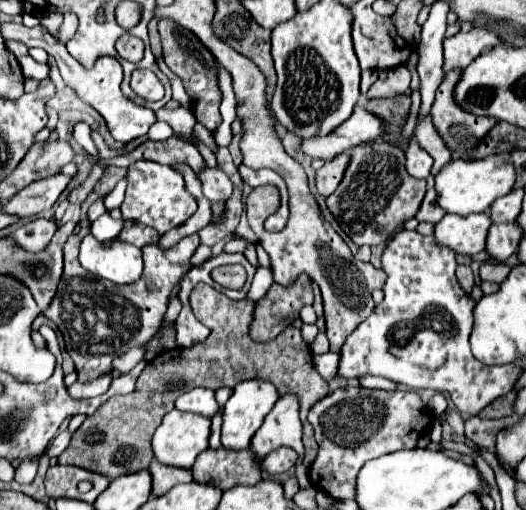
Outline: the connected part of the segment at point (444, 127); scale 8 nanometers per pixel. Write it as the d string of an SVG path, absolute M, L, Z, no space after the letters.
M452 69L446 73L444 81L436 89L436 99L432 103L434 127L448 145L450 151L474 149L482 143L486 131L496 125L492 117L478 117L466 113L454 99L454 87L462 75L462 69Z

